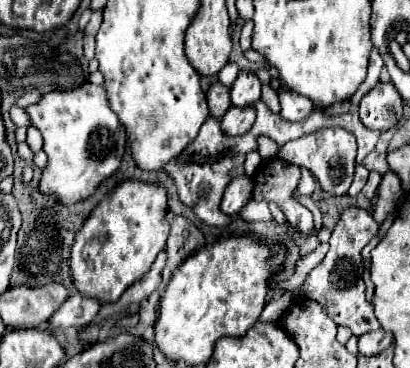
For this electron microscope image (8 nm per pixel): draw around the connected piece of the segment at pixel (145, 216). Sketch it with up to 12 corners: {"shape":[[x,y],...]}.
{"shape":[[125,181],[71,247],[81,295],[115,303],[165,247],[167,191]]}

